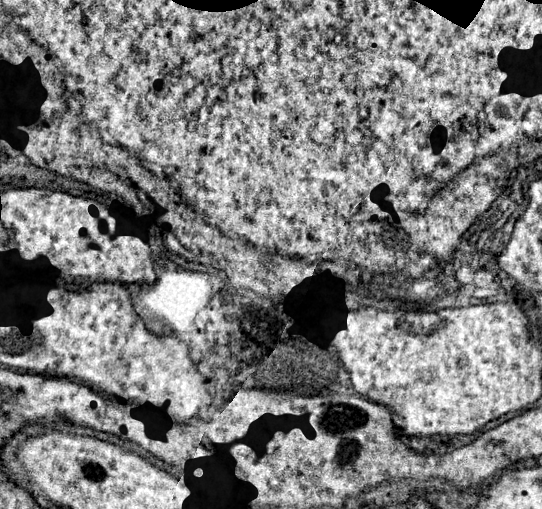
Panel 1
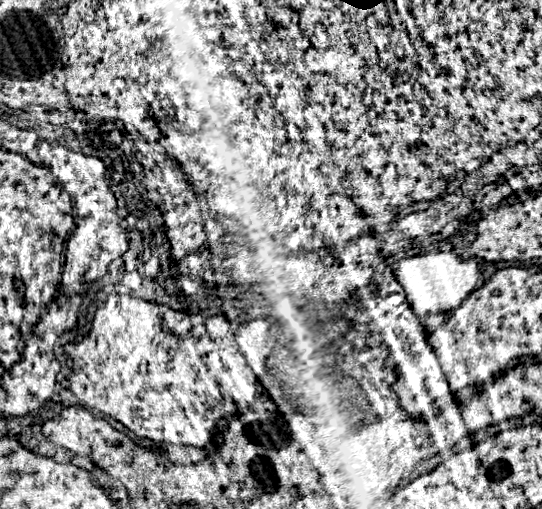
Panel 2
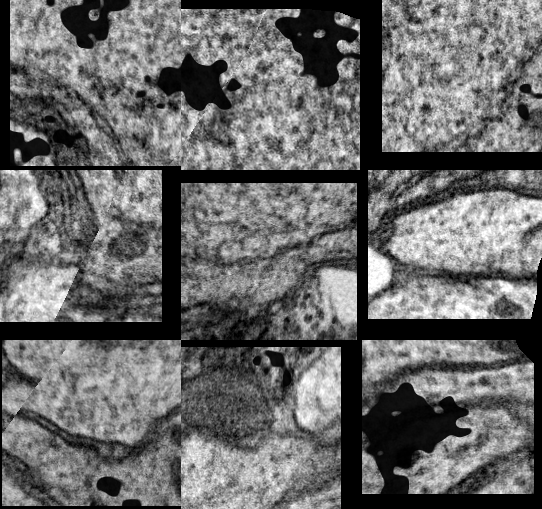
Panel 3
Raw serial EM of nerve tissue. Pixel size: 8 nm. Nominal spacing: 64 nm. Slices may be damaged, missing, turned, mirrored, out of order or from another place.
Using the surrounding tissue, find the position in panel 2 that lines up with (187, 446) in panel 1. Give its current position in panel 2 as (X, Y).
(408, 442)

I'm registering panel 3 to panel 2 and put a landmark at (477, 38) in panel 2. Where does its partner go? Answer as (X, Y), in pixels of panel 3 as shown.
(446, 22)

